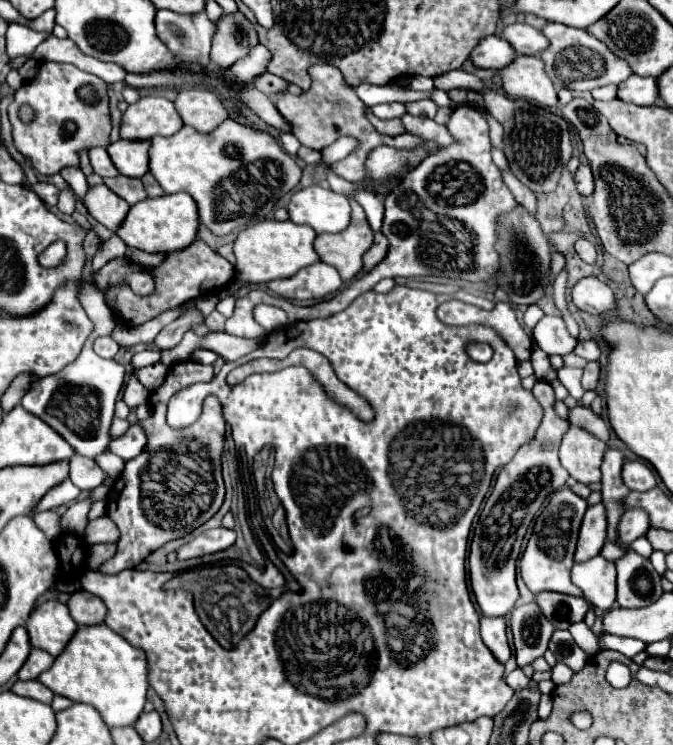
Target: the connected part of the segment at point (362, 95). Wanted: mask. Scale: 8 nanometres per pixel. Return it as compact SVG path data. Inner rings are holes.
M359 85L357 87L357 97L367 105L377 105L377 103L385 103L385 101L417 101L417 99L427 99L429 91L405 91L401 85Z

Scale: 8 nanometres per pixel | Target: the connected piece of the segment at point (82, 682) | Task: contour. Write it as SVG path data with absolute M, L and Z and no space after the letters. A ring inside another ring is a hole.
M97 625L79 627L65 651L55 659L53 667L41 673L39 681L73 703L95 707L109 727L127 727L135 725L143 711L149 689L147 675L145 653L129 645L129 641L125 641L119 633L113 633L107 625Z

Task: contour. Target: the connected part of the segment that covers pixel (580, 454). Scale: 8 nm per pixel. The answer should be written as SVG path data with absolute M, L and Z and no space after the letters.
M571 427L561 443L561 465L581 483L601 481L601 461L607 445L579 427Z

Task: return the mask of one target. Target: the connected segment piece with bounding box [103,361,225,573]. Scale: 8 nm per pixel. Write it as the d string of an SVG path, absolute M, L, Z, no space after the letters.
M183 361L177 363L169 369L165 383L151 393L149 405L153 409L153 415L147 421L139 421L145 427L147 433L147 445L141 455L125 463L123 469L123 479L119 477L109 493L107 501L107 515L111 521L121 529L119 545L117 545L117 555L109 561L103 563L103 573L119 573L123 569L133 569L137 567L149 553L157 551L171 539L187 537L195 529L199 529L205 521L209 521L221 507L225 499L225 485L221 477L221 455L223 455L223 445L225 445L225 419L221 413L221 405L217 397L207 397L203 403L203 413L201 417L185 429L173 429L165 421L167 413L167 401L181 389L199 383L199 381L211 381L213 379L213 367L211 365L201 365L195 361Z

